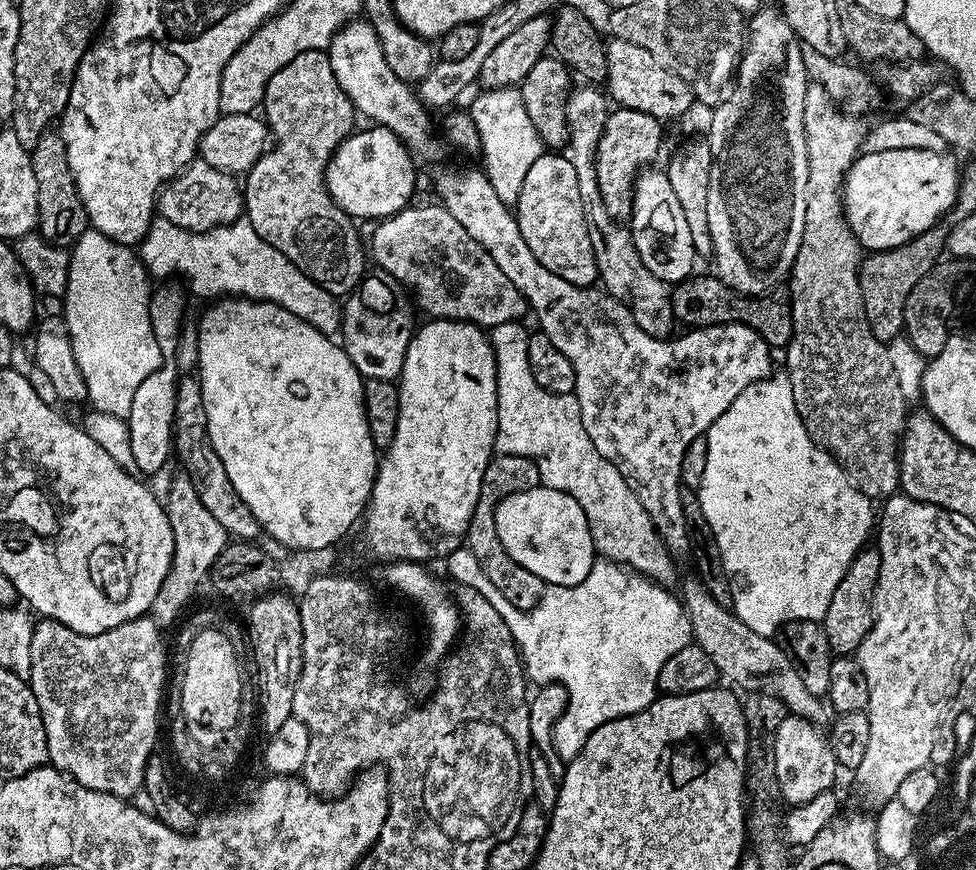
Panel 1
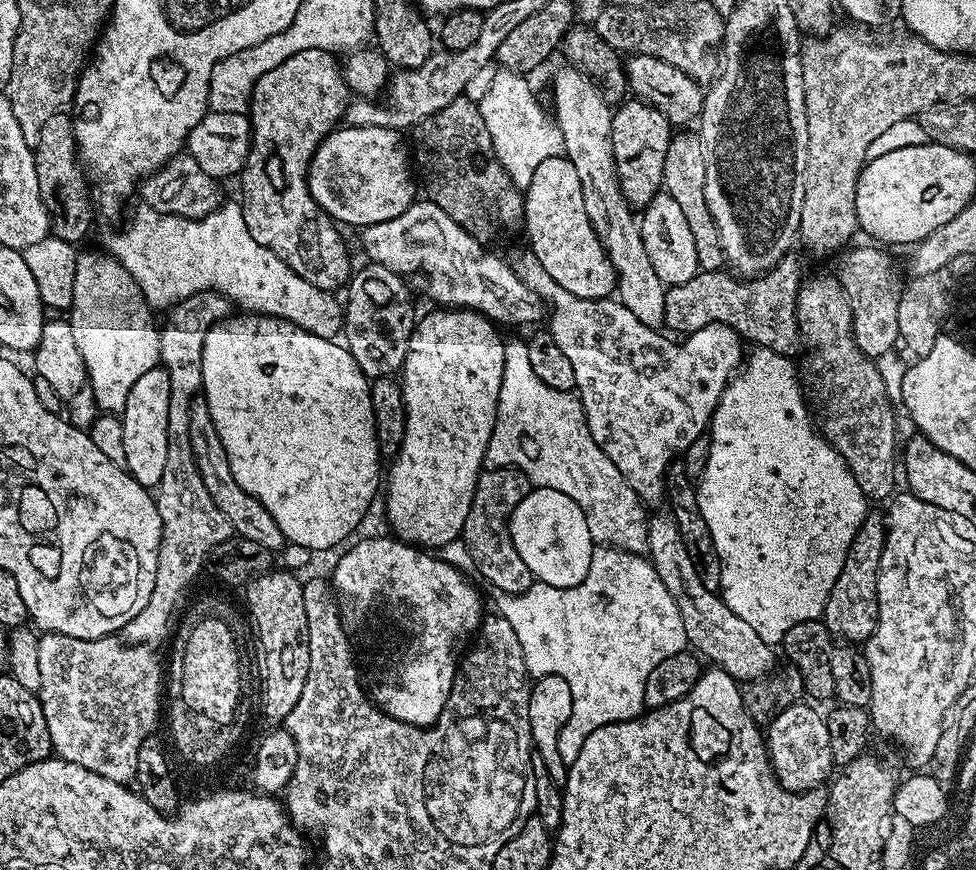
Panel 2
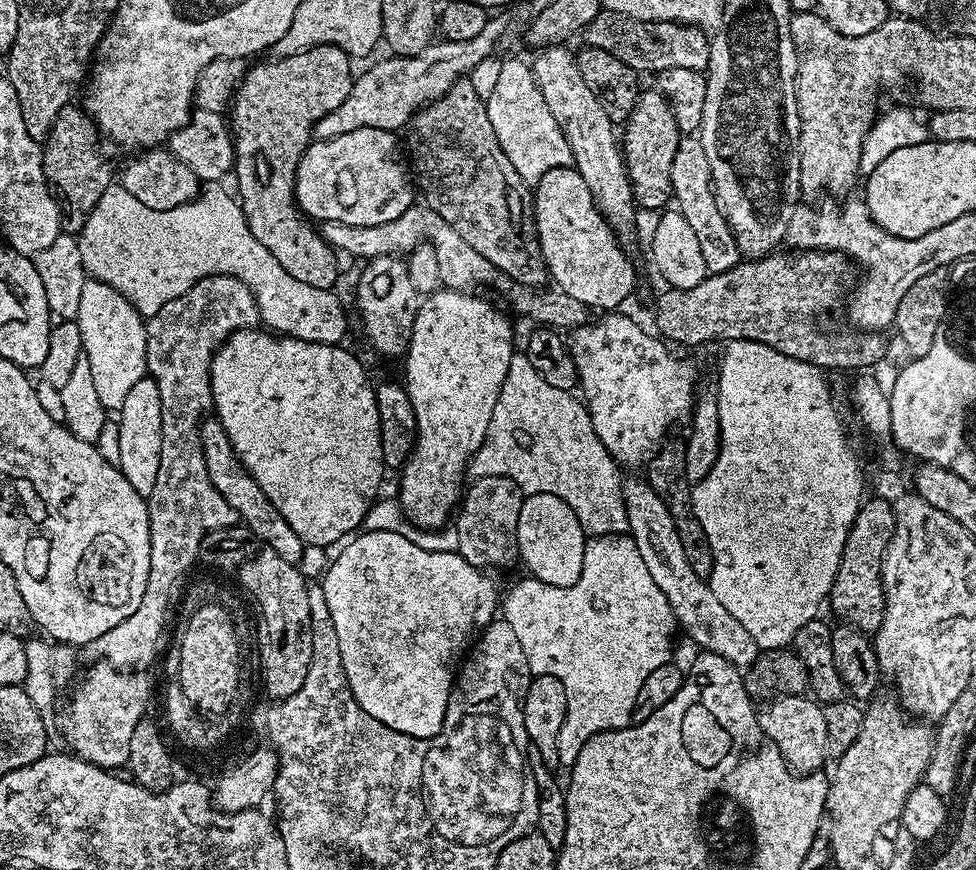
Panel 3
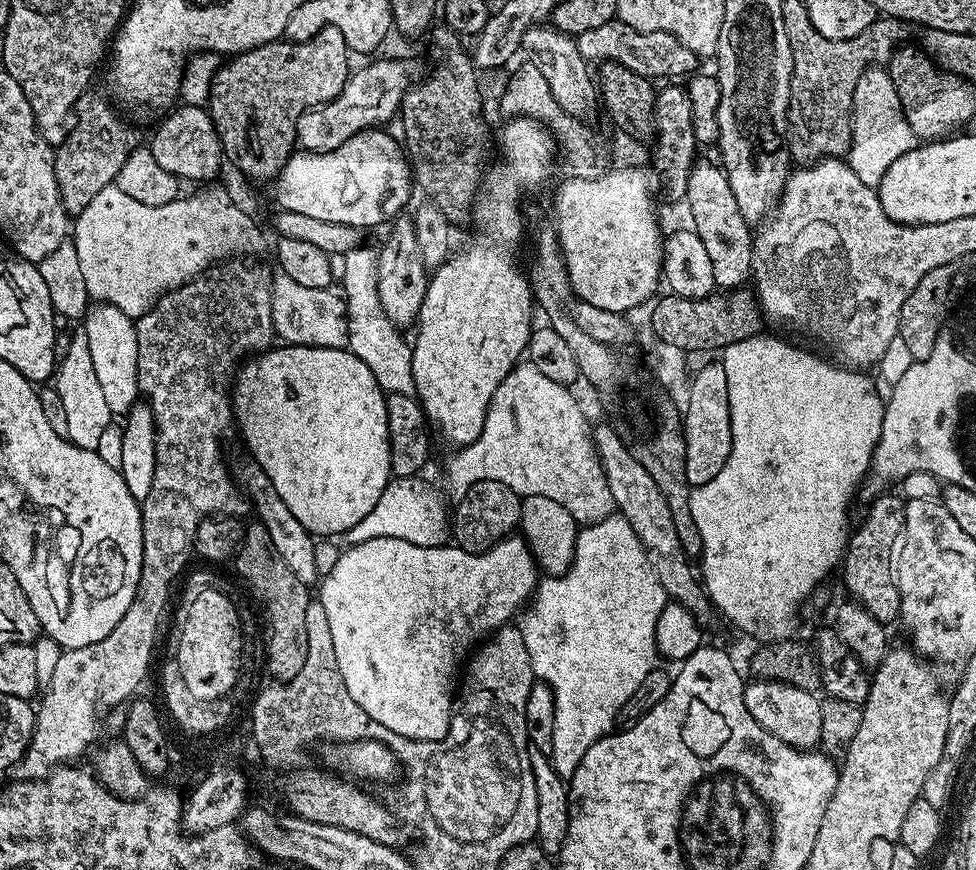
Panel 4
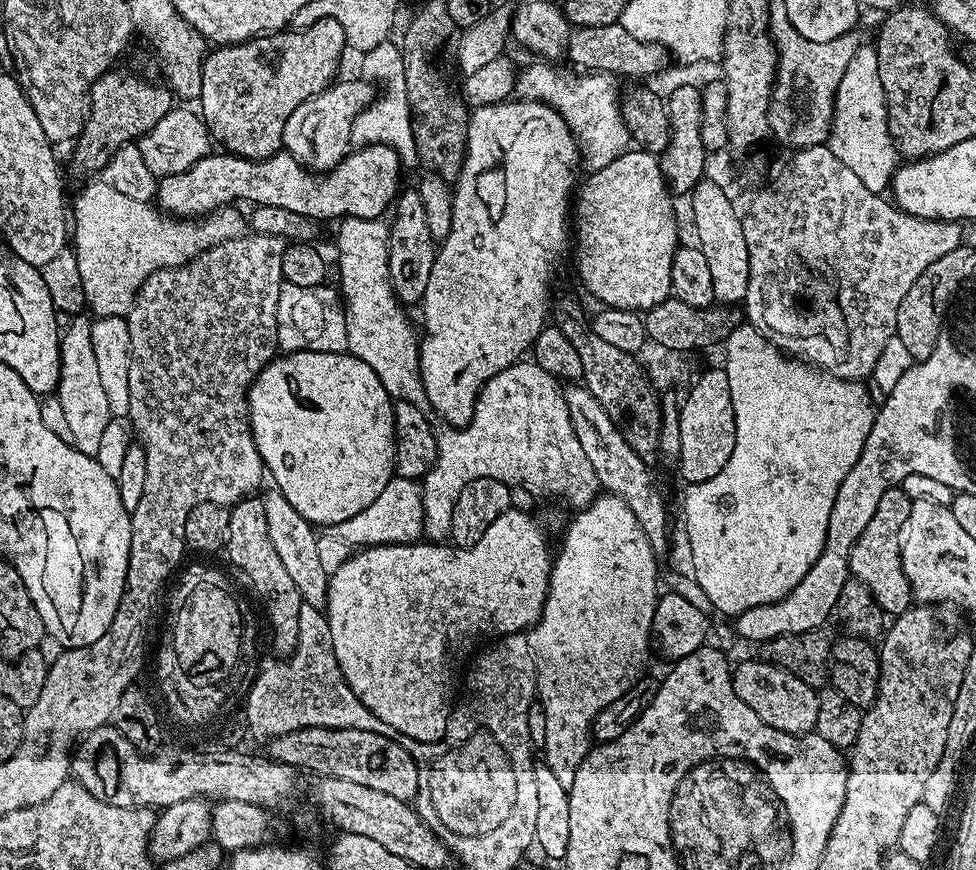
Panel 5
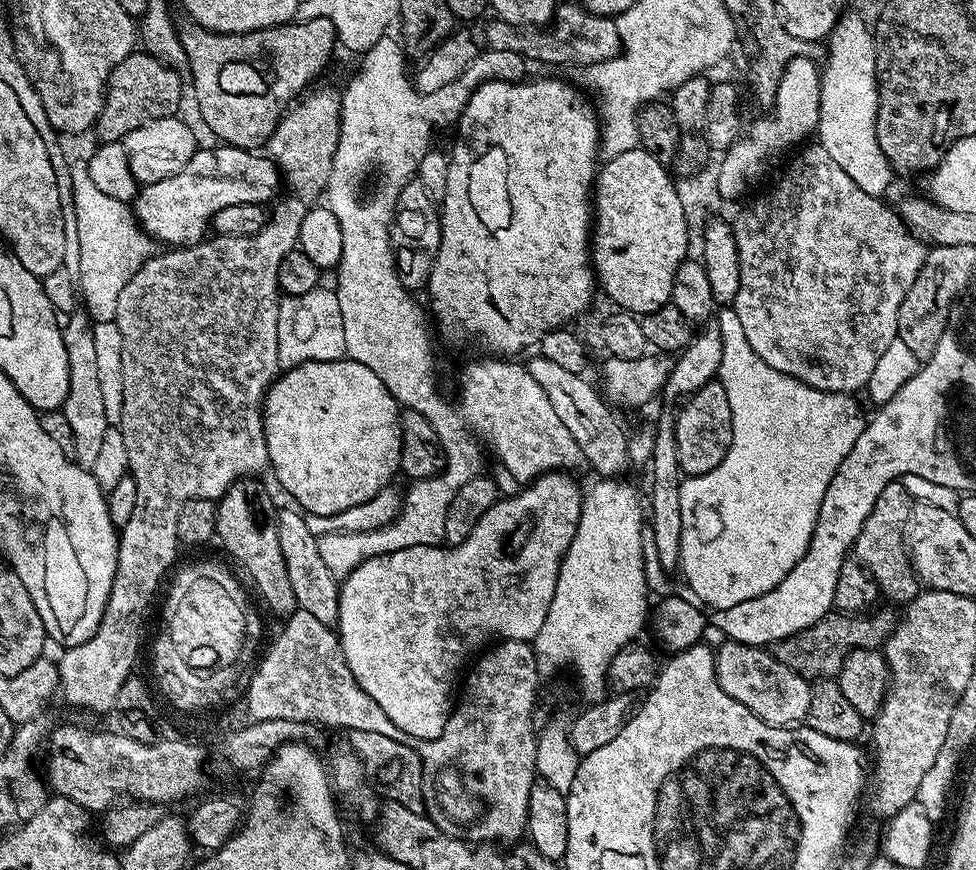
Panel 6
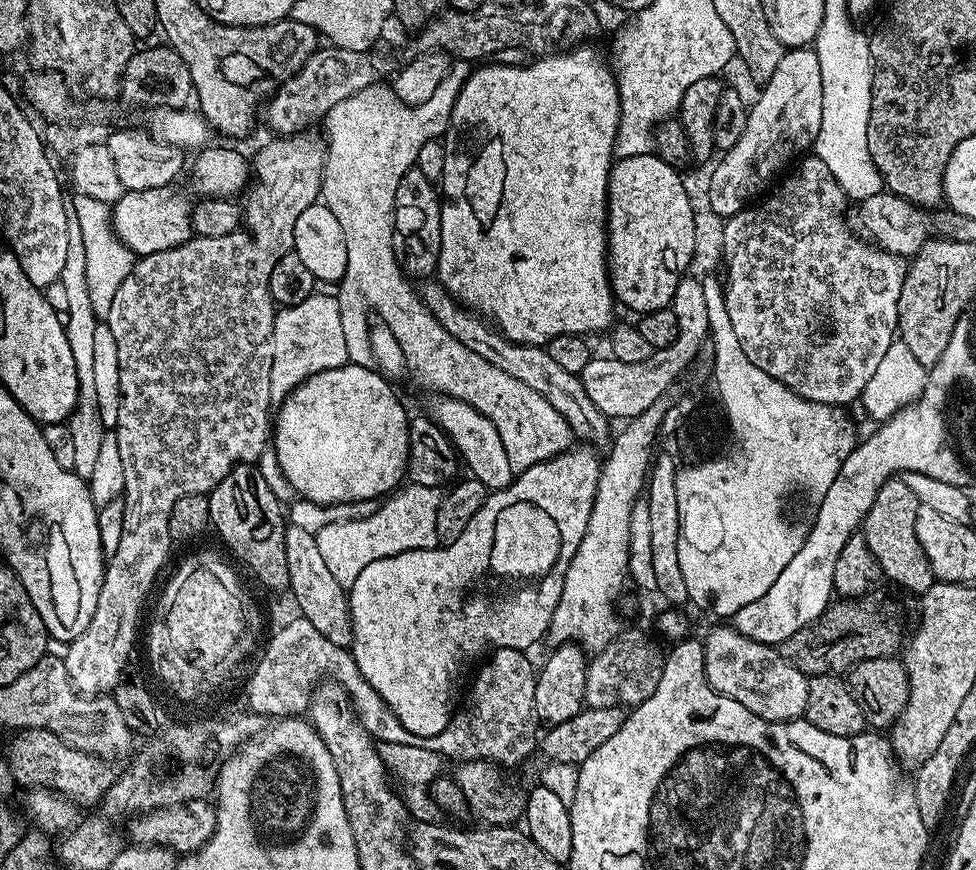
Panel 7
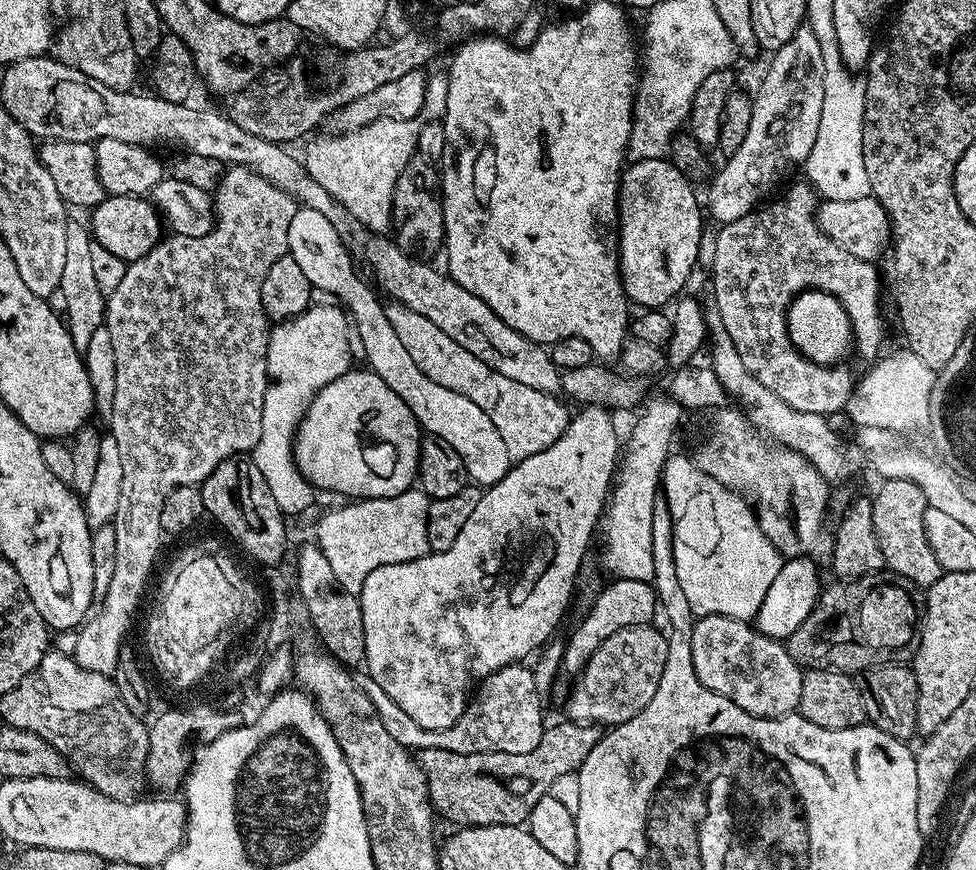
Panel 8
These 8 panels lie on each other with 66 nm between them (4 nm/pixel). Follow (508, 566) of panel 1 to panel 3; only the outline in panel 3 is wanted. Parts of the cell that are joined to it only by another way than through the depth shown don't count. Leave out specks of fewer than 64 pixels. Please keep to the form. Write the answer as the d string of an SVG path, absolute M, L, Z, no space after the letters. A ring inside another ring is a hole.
M478 476L465 487L454 525L458 530L457 552L470 566L497 570L517 563L518 518L525 497L522 489L505 476Z

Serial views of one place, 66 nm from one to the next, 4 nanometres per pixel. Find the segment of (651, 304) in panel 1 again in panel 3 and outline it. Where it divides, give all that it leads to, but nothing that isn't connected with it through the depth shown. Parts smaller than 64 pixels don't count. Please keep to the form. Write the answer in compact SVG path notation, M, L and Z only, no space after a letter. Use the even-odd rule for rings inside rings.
M564 46L541 48L533 55L536 57L530 60L530 67L536 77L536 85L540 88L542 98L546 98L546 106L550 106L550 114L554 114L554 118L560 123L564 140L570 142L576 172L582 174L586 186L590 186L590 194L598 210L621 237L628 236L636 228L638 205L632 199L632 184L628 181L628 166L624 163L624 153L618 143L618 132L603 110L601 100L596 97L594 91L590 90L590 86L586 86L585 79L582 78L576 65L576 57L572 52L568 53L568 50Z

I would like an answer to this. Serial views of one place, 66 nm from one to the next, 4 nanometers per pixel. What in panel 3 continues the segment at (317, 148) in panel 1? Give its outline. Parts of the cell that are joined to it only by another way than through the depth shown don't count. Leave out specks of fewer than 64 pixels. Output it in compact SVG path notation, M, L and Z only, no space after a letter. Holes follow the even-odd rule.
M319 44L310 50L302 50L293 56L282 56L279 58L269 59L269 64L256 64L247 69L240 85L236 87L236 91L232 97L230 105L230 127L232 129L232 138L236 141L236 155L238 157L238 172L240 168L240 192L238 191L240 208L244 211L246 222L250 226L250 234L254 238L258 238L258 242L264 251L269 252L271 256L278 262L278 266L282 266L282 270L286 270L286 274L290 274L290 278L298 278L298 282L306 282L306 286L318 286L329 290L335 289L336 284L336 259L337 253L327 244L319 231L315 227L307 228L306 225L300 224L302 221L301 213L298 211L295 203L290 202L290 166L295 166L302 158L302 154L307 150L308 145L314 139L313 125L316 125L324 115L332 110L337 110L342 102L346 101L346 96L350 94L354 79L354 71L352 72L353 61L344 53L342 49L333 44Z

